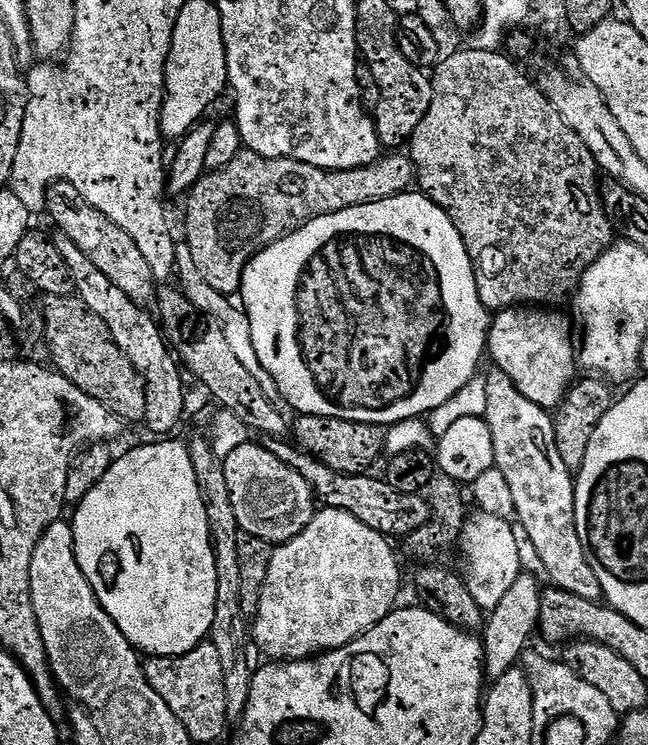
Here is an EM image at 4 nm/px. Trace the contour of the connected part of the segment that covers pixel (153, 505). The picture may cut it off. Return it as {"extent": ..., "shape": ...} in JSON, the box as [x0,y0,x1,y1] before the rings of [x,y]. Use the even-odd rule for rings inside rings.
{"extent":[70,438,218,656],"shape":[[[160,438],[156,444],[144,444],[141,448],[132,448],[125,456],[117,455],[112,461],[110,470],[106,470],[106,478],[86,494],[79,504],[75,505],[76,517],[70,523],[74,530],[74,550],[78,558],[78,566],[82,566],[82,574],[90,582],[98,602],[114,618],[118,630],[126,634],[126,638],[141,653],[148,656],[181,656],[209,639],[214,622],[214,601],[218,598],[218,570],[214,566],[214,550],[210,526],[206,522],[206,506],[202,506],[202,494],[198,494],[198,478],[194,478],[194,462],[190,462],[188,444],[176,438]]]}

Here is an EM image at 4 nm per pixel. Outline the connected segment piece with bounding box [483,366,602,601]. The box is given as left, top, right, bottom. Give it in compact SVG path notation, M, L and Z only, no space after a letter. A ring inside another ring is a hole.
M499 366L493 367L491 369L493 372L492 373L487 373L486 379L488 382L488 385L486 386L486 395L487 395L487 403L486 403L486 412L484 414L484 420L486 421L486 423L488 423L488 425L490 426L490 434L493 435L494 437L494 458L496 459L496 468L498 470L502 470L502 474L503 476L505 476L506 478L506 482L510 482L510 490L512 491L512 495L514 497L514 506L516 507L516 515L515 515L515 519L518 521L519 524L519 520L520 520L520 524L519 527L522 529L523 532L523 528L524 527L524 532L523 535L526 537L527 540L527 536L528 535L528 540L530 543L532 543L532 548L534 551L536 551L536 556L538 559L540 559L540 564L542 567L544 567L544 572L546 575L549 576L551 581L551 583L553 585L555 585L555 587L557 588L561 588L562 590L566 590L567 592L569 592L570 594L578 594L578 598L586 598L587 600L594 600L594 601L599 601L601 599L602 593L600 591L600 583L598 582L598 577L596 577L594 575L594 570L590 570L590 562L588 561L588 559L586 558L586 554L584 553L584 551L582 550L582 538L578 538L578 526L576 525L576 486L574 483L574 474L573 472L566 466L566 462L562 462L562 454L558 454L558 442L554 442L554 419L553 417L550 415L549 409L547 408L543 408L542 406L538 406L537 404L535 404L534 402L530 402L530 398L526 398L526 394L522 394L522 390L518 390L518 386L514 386L514 382L512 381L512 379L510 379L509 376L507 376L507 374L505 372L503 372L502 369L500 369Z

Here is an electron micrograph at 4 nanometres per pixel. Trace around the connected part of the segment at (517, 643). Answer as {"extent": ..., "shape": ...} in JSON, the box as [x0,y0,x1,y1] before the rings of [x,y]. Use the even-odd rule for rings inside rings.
{"extent":[482,574,542,681],"shape":[[[522,574],[510,591],[502,597],[502,602],[487,613],[486,623],[482,629],[484,646],[484,674],[489,681],[502,678],[506,670],[517,667],[529,647],[528,635],[535,633],[540,620],[540,597],[542,584],[534,577]],[[528,644],[528,645],[527,645]]]}

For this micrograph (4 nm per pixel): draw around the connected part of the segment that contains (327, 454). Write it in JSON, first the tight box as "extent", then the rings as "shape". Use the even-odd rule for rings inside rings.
{"extent":[294,415,385,475],"shape":[[[297,415],[294,420],[295,443],[316,460],[343,475],[365,475],[385,455],[385,429],[378,424],[346,422],[342,418]]]}

